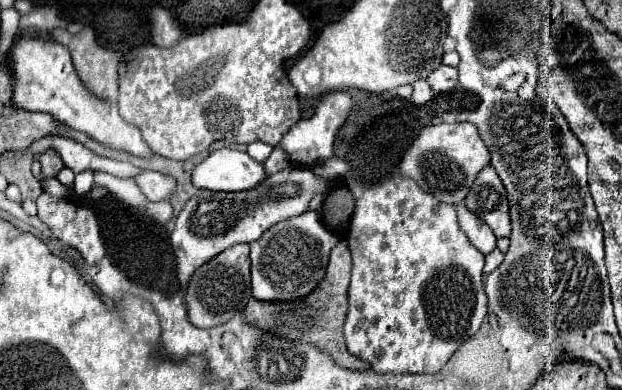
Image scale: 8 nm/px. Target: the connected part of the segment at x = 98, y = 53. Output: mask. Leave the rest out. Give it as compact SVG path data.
M84 27L76 35L56 29L52 37L70 49L74 67L92 93L108 101L118 99L118 55L96 43L92 27Z

